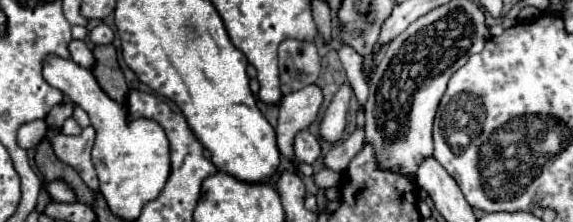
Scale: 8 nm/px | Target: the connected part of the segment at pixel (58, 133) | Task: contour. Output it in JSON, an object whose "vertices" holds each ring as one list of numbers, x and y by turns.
{"vertices":[[88,126,82,130,82,134,78,136,66,136,60,128,48,128,46,132,46,138,48,142,52,144,54,148,54,154,70,164,78,174,80,178,84,180,84,184,94,190,94,192,100,192,98,188,98,176,96,176,96,168,92,164,92,158,90,158,90,150,94,146,94,138,96,138,96,130,94,126]]}

